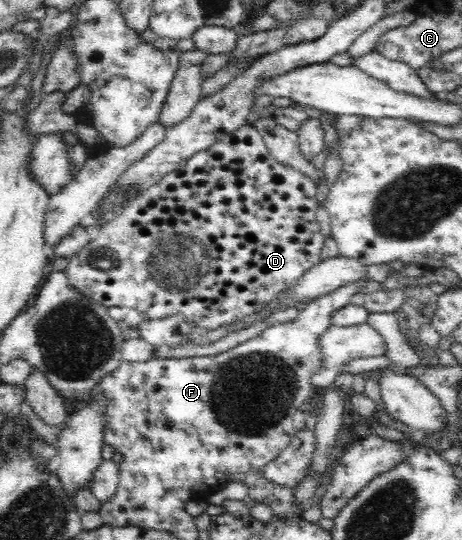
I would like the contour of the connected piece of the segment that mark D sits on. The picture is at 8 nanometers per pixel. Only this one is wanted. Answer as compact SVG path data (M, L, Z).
M245 123L206 150L199 150L184 162L180 162L176 170L171 170L158 183L150 186L142 194L134 196L132 200L128 200L118 214L114 213L106 220L105 224L99 227L96 238L84 244L65 268L70 286L106 308L110 306L134 308L142 313L142 317L146 320L164 320L163 318L180 315L189 326L205 332L242 321L242 318L260 310L266 302L270 302L278 292L286 290L312 264L320 262L324 235L320 233L320 226L316 219L316 196L318 196L316 188L317 185L310 177L293 166L272 158L262 135L251 124Z

